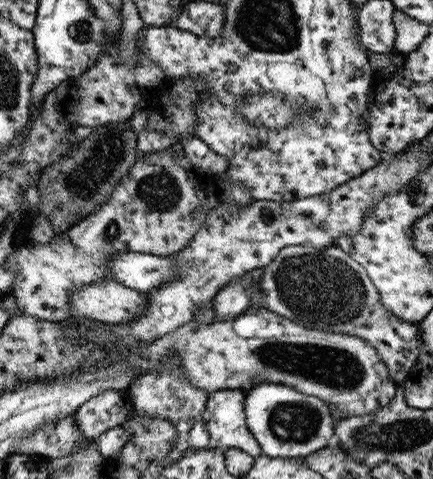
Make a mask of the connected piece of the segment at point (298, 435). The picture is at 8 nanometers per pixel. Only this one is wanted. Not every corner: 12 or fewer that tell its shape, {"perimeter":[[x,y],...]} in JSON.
{"perimeter":[[278,383],[245,394],[245,422],[271,458],[335,440],[318,396]]}

